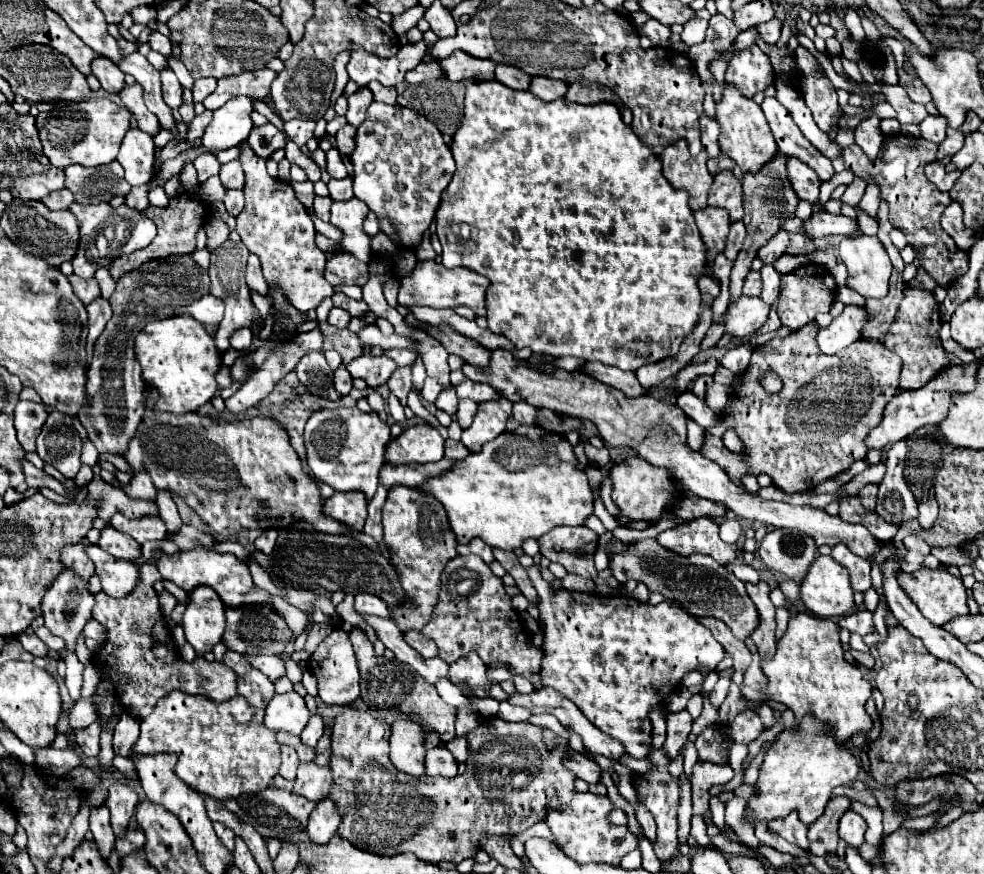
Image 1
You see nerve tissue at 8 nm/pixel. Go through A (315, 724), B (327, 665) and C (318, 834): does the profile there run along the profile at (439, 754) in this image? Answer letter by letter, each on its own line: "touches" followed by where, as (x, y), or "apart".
A: apart
B: apart
C: apart

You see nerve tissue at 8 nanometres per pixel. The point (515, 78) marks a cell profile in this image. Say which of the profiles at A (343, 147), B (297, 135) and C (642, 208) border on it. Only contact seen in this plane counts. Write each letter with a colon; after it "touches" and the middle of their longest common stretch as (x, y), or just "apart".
A: apart
B: apart
C: touches (509, 86)

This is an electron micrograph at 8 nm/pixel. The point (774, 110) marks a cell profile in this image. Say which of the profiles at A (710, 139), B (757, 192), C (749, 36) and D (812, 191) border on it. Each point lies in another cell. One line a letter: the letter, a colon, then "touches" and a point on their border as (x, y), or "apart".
A: apart
B: touches (784, 154)
C: apart
D: touches (808, 166)

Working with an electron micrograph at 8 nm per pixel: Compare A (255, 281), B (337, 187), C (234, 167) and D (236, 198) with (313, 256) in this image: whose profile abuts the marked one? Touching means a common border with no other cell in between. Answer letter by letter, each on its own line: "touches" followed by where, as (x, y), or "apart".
A: touches (261, 266)
B: apart
C: touches (243, 173)
D: touches (244, 203)

